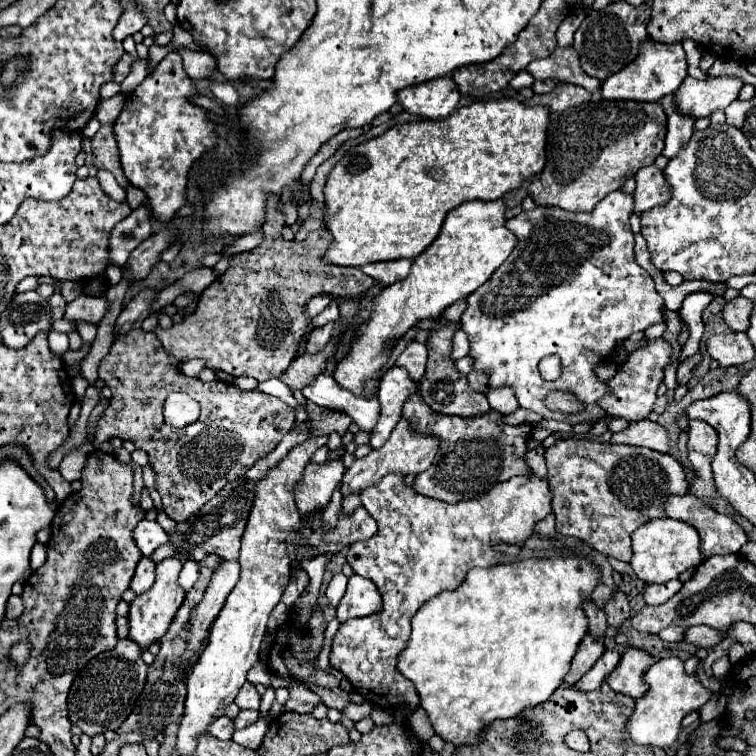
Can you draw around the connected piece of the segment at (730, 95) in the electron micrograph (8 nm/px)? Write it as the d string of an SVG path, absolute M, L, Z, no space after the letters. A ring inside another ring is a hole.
M687 76L677 92L673 92L673 100L677 110L691 118L709 118L715 110L725 110L733 100L737 100L743 82L739 78L707 78L695 80Z

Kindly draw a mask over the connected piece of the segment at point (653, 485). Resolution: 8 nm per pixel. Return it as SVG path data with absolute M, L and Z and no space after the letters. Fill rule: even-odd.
M565 438L547 448L547 480L553 492L553 512L557 516L557 530L565 536L585 540L605 556L629 562L631 560L631 534L655 518L667 518L665 500L689 492L683 466L671 456L641 446L601 444L585 438Z

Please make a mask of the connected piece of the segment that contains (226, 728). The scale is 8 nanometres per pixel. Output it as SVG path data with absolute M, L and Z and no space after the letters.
M221 716L217 718L211 726L209 726L209 734L219 738L219 740L231 740L235 728L233 728L233 720L227 718L227 716Z

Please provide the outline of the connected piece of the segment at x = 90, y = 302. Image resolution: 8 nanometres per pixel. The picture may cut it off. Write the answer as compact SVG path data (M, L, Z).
M81 294L75 302L67 304L63 320L83 320L83 322L101 322L109 310L109 300L105 296L85 296Z

